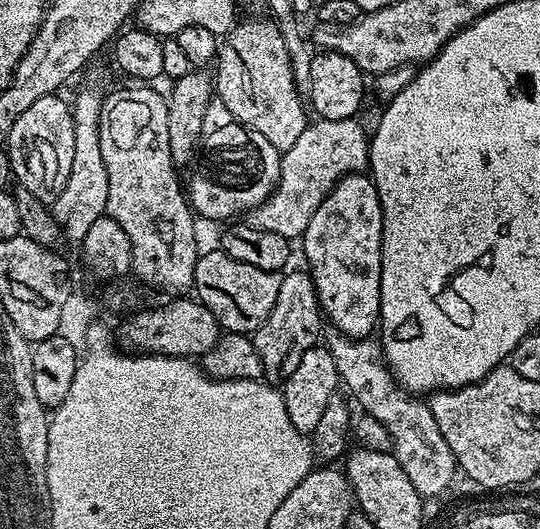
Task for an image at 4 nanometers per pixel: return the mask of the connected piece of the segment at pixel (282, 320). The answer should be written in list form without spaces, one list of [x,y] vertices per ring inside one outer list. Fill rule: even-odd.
[[[307,270],[302,271],[303,272],[288,271],[286,275],[284,275],[283,281],[281,282],[281,290],[277,293],[277,302],[273,302],[273,310],[269,314],[269,318],[265,318],[265,322],[253,334],[255,349],[257,350],[257,354],[261,354],[264,377],[286,377],[287,373],[293,371],[297,366],[297,362],[301,362],[301,354],[305,354],[305,350],[316,347],[318,340],[315,339],[319,336],[321,309],[319,307],[319,299],[315,296],[315,287],[311,281],[311,273]]]

